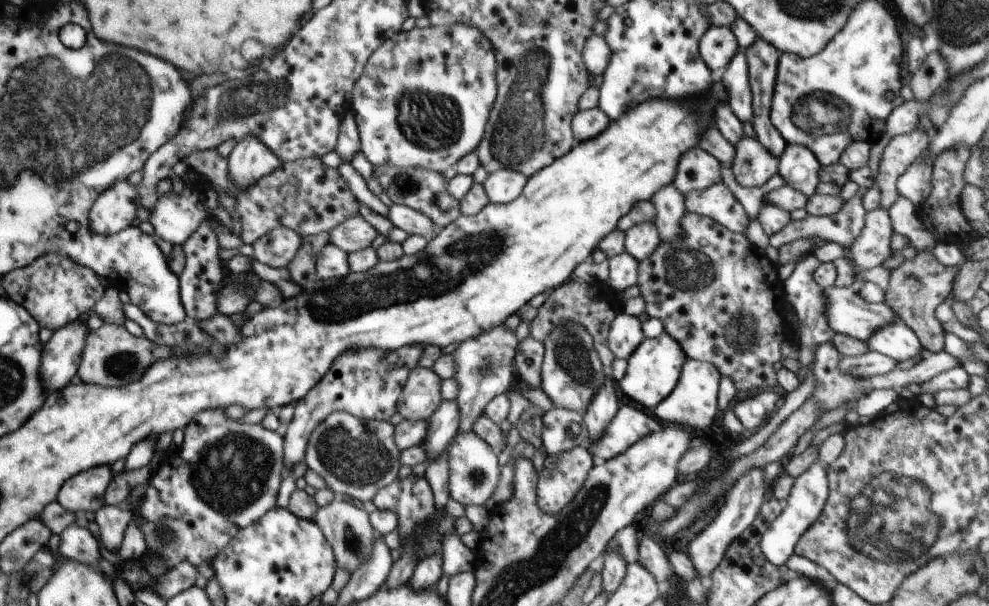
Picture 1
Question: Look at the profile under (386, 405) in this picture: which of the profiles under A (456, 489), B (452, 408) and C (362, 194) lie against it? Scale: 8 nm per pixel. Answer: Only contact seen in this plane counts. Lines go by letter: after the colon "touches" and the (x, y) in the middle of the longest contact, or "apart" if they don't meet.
A: apart
B: apart
C: apart

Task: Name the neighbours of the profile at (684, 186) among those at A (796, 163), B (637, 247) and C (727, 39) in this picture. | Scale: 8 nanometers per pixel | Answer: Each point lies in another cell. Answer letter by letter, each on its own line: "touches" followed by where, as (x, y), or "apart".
A: apart
B: apart
C: apart

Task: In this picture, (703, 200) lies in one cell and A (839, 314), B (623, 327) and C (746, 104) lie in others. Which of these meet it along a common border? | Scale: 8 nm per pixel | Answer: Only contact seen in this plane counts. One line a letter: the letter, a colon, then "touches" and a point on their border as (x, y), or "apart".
A: apart
B: apart
C: apart

